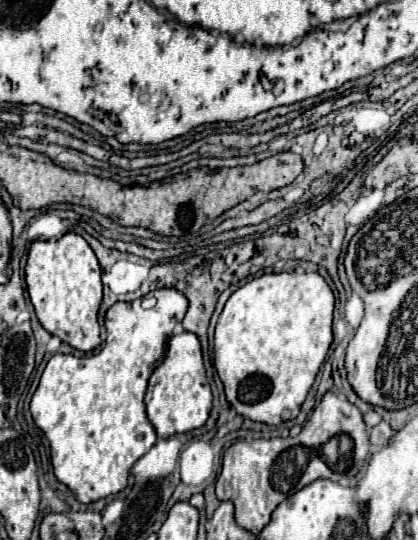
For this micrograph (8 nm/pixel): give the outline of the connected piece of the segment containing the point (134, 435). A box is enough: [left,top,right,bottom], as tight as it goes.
[30,289,186,503]

